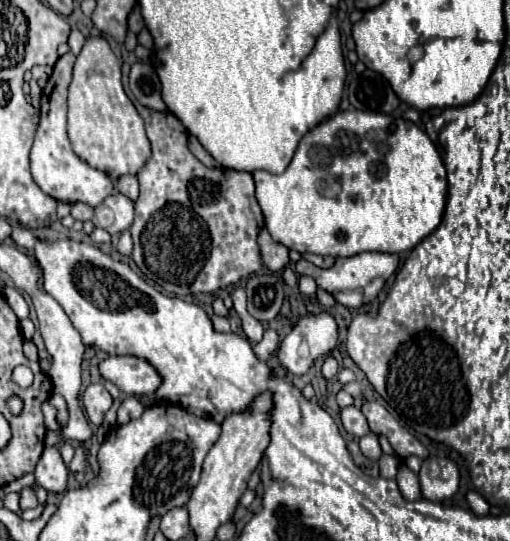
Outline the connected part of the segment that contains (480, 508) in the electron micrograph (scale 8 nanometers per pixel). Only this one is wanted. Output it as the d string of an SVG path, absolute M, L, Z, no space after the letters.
M469 492L467 494L467 502L469 502L473 514L479 514L479 516L487 516L489 514L489 502L479 492Z

